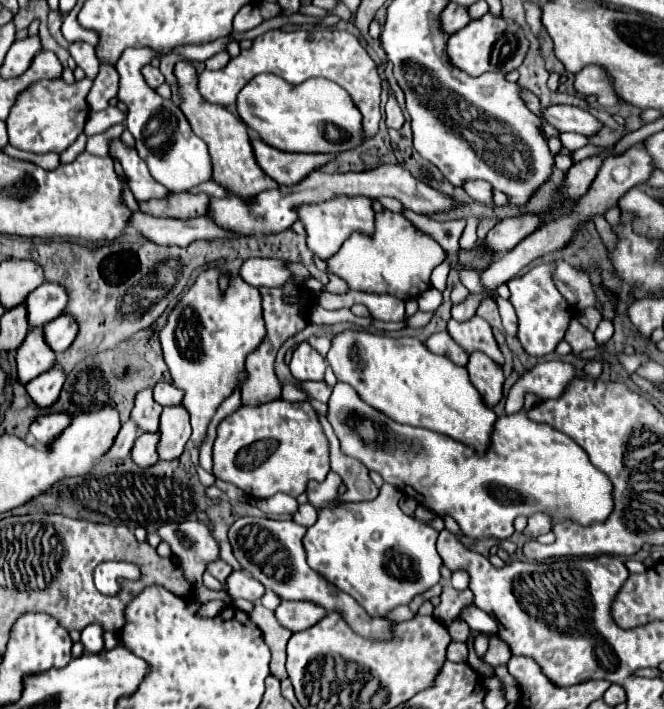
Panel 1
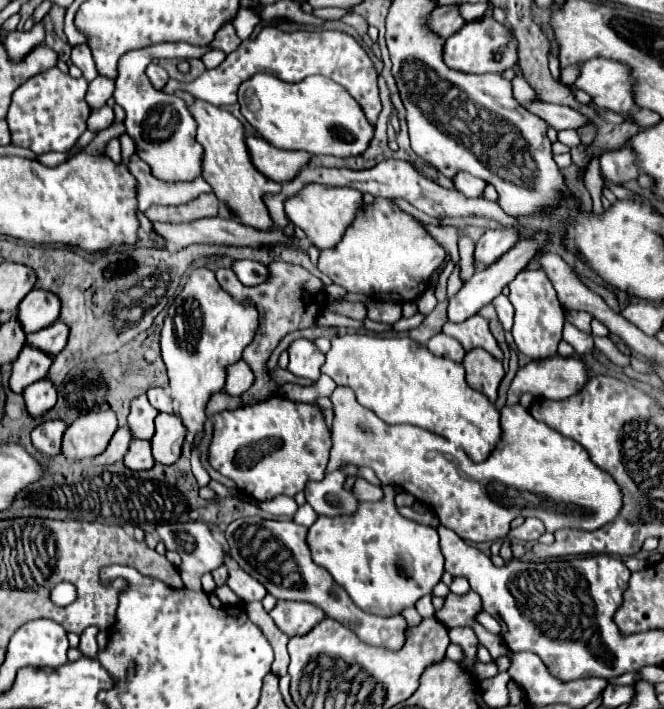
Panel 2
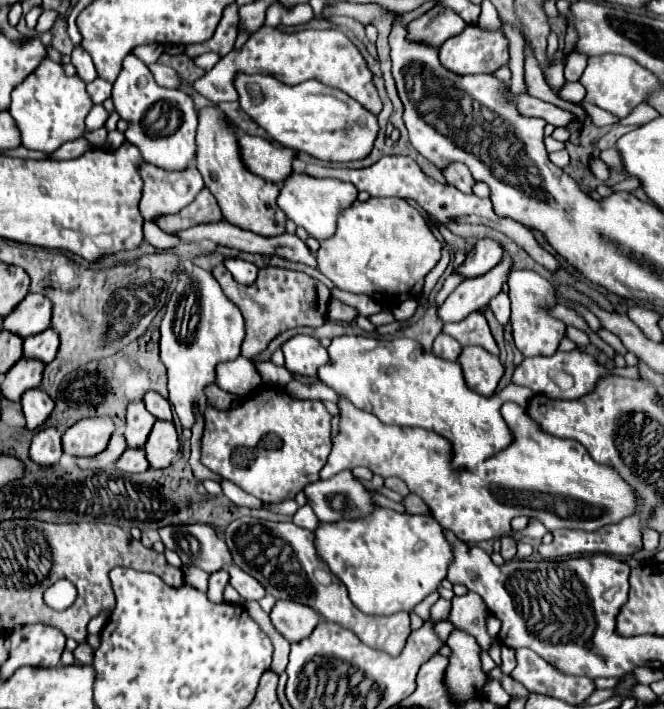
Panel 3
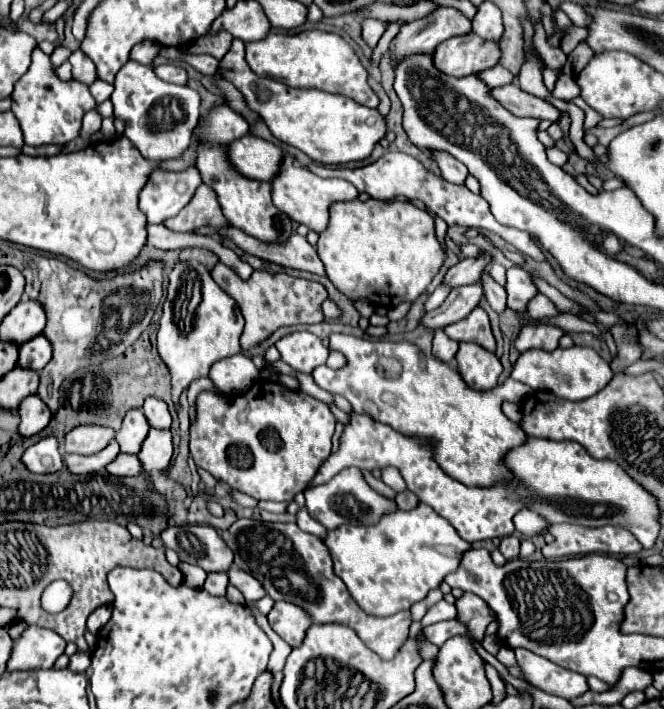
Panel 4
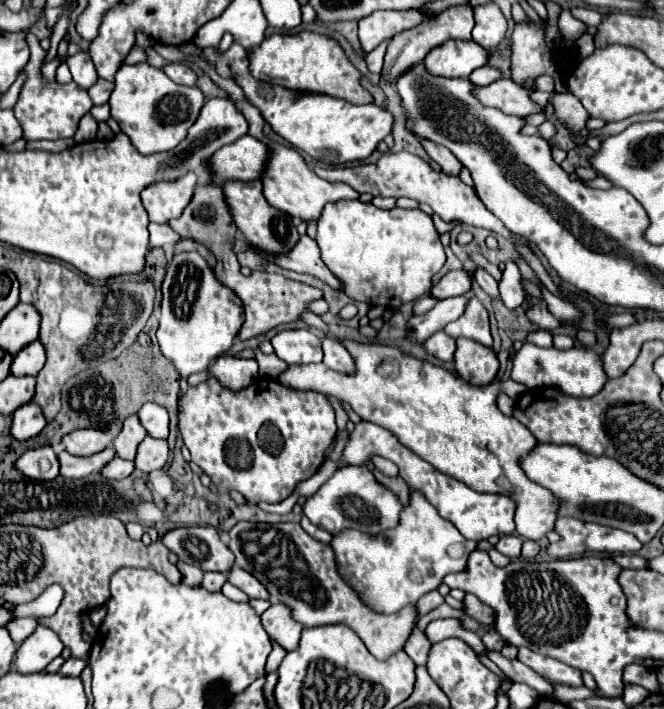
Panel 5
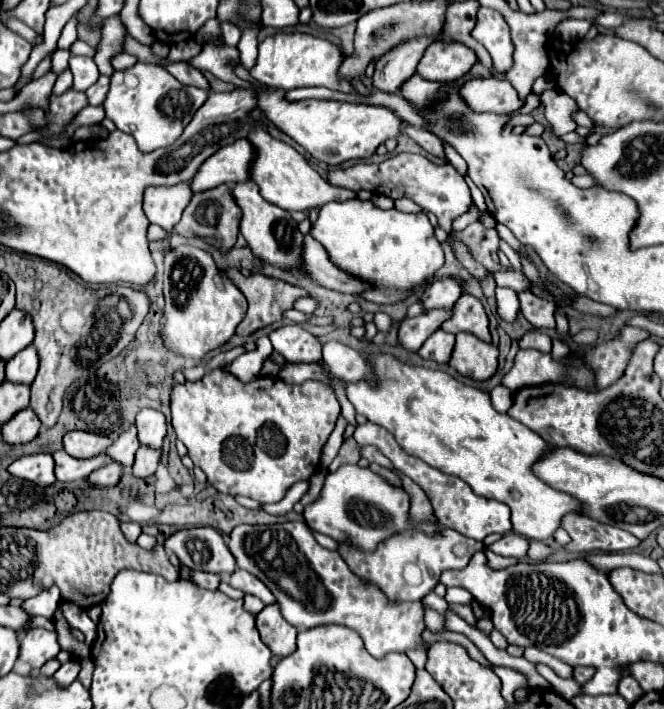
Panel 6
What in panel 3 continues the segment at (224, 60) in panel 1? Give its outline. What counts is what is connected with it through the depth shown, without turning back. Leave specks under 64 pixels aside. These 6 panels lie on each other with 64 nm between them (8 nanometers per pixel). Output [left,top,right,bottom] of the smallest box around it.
[194,52,220,72]

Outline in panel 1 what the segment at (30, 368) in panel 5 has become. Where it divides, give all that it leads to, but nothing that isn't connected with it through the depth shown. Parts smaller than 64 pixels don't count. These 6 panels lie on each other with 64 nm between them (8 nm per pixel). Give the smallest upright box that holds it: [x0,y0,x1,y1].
[44,314,76,354]

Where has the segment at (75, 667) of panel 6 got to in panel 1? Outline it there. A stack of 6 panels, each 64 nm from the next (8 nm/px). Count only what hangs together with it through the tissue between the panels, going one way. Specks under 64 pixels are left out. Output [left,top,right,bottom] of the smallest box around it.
[80,624,102,654]

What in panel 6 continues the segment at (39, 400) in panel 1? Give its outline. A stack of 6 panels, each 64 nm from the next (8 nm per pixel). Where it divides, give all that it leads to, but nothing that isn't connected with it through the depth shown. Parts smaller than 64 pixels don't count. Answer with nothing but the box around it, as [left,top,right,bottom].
[2,408,40,446]

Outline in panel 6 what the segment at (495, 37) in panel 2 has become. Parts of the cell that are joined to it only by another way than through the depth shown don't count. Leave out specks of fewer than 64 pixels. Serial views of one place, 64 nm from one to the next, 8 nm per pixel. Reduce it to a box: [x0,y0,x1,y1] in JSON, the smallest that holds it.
[416,42,478,82]

